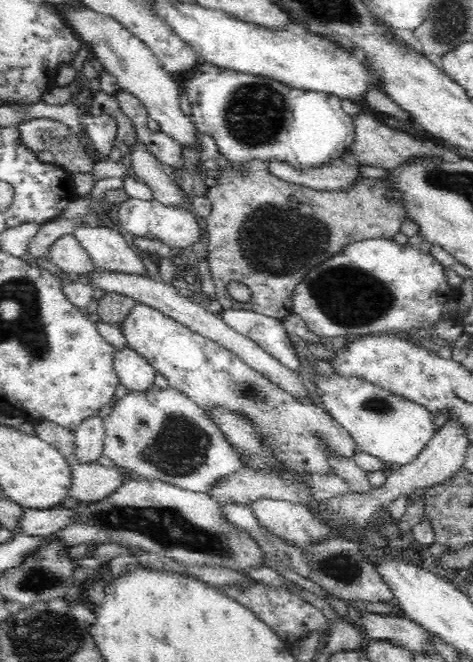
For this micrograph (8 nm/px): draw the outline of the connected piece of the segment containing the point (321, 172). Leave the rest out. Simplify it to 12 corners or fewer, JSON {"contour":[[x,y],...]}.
{"contour":[[342,158],[308,170],[276,159],[274,177],[313,190],[348,190],[364,178]]}

